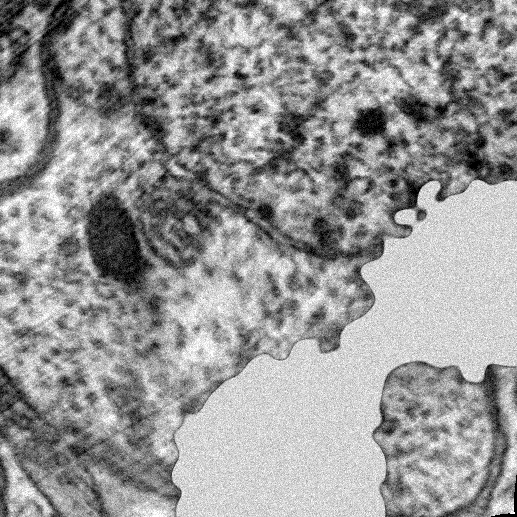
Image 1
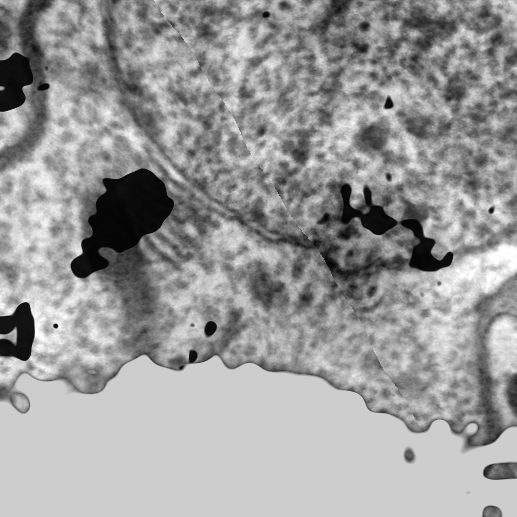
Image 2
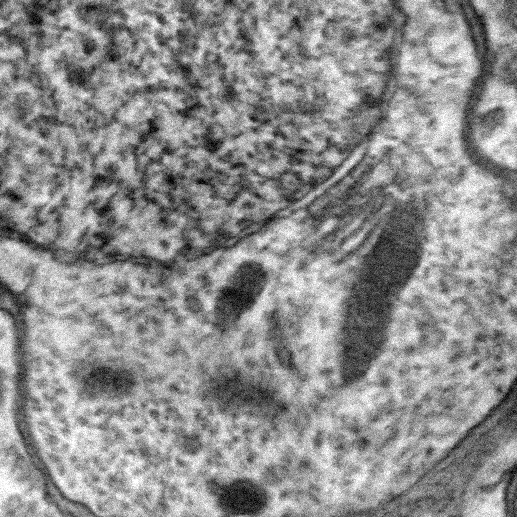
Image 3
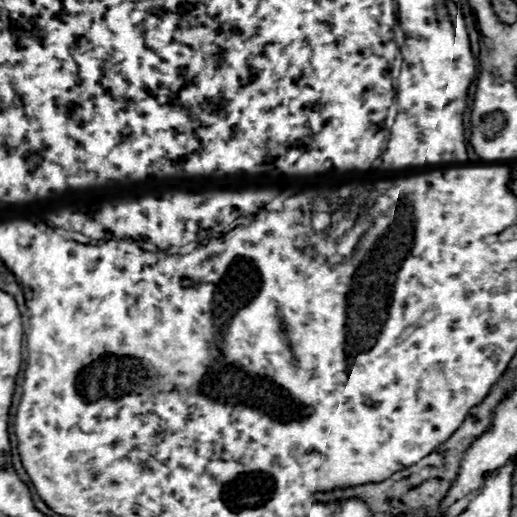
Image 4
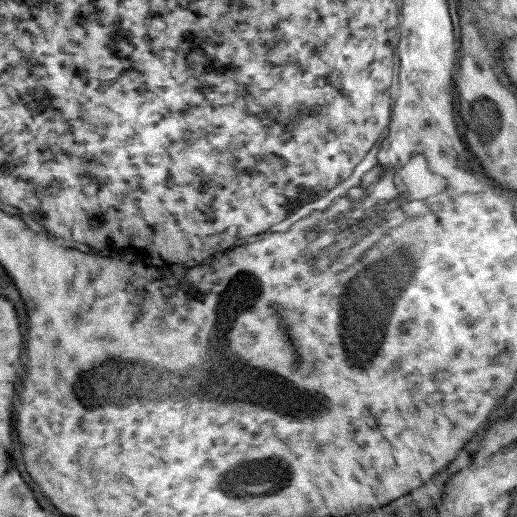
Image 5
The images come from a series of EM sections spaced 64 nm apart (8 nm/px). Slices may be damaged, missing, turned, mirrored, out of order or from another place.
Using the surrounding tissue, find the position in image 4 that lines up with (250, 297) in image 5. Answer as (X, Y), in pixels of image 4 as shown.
(249, 289)

